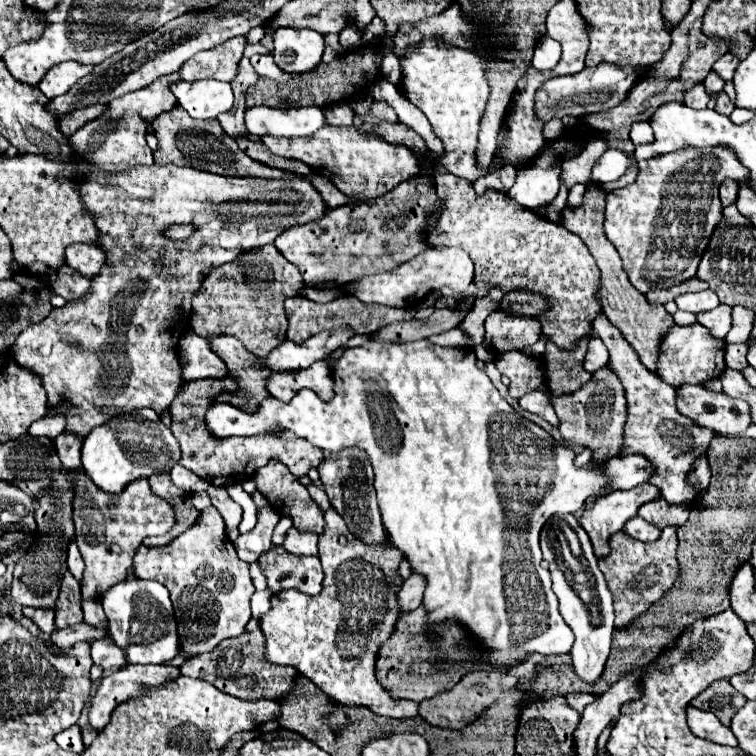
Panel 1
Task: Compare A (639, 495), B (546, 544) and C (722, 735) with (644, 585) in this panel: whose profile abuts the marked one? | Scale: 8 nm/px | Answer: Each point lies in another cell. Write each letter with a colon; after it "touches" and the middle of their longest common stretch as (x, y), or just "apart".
A: touches (608, 543)
B: touches (609, 591)
C: apart

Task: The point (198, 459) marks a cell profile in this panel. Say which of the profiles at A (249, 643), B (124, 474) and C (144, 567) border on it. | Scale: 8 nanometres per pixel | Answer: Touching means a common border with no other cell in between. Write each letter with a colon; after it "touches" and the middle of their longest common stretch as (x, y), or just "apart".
A: apart
B: touches (177, 443)
C: apart

